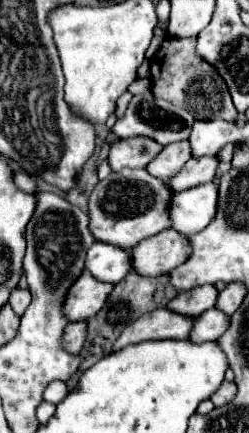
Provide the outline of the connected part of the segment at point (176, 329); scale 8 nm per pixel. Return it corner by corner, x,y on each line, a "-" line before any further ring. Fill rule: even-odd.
165,307
153,309
133,321
125,331
117,337
113,351
121,351
127,345
141,341
157,341
157,339
187,339
189,327
193,319
185,319
185,315
177,315

